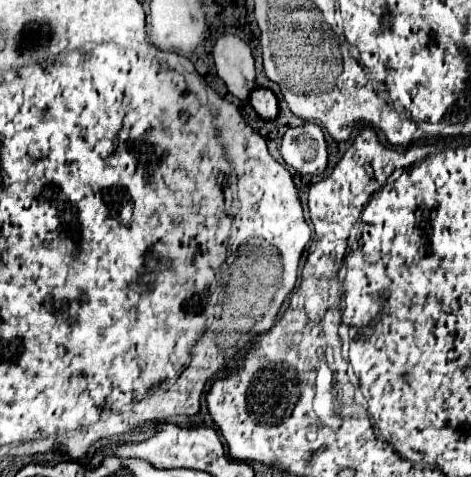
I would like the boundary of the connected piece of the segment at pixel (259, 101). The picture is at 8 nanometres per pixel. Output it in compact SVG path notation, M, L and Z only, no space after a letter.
M268 88L252 90L252 96L248 98L248 102L256 110L256 114L264 120L274 120L274 116L278 116L278 100L274 92Z

